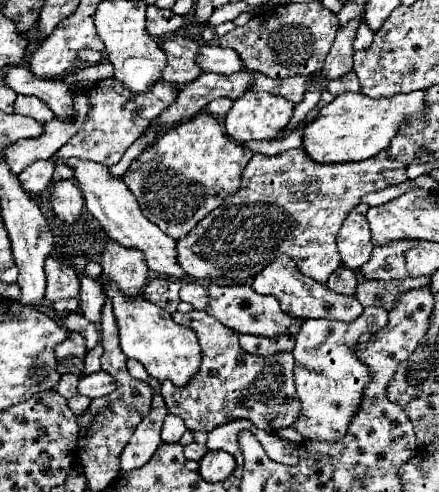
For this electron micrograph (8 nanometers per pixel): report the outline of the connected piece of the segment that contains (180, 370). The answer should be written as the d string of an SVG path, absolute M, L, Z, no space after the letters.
M106 285L104 291L114 305L114 315L120 329L120 347L124 355L140 361L156 381L172 381L176 387L186 387L190 379L200 371L202 353L196 333L192 329L186 329L184 325L176 325L170 313L160 309L158 305L142 297L124 297L116 285Z

